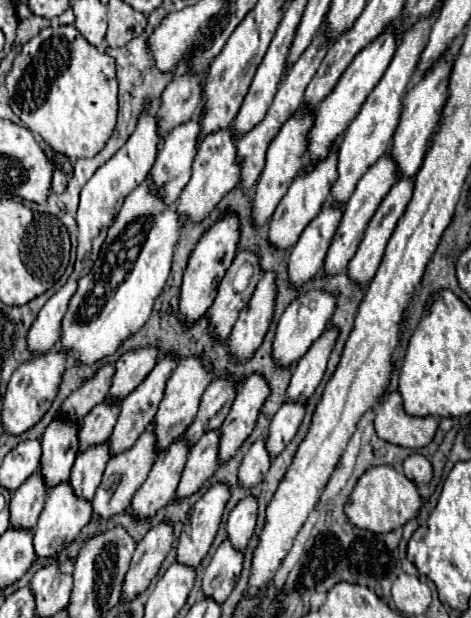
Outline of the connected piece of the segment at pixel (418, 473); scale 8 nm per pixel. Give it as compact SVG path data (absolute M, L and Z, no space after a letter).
M414 453L404 461L404 475L416 485L426 485L432 479L432 465L424 455Z

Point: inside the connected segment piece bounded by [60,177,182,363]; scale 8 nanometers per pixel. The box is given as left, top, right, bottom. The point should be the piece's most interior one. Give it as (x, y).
(113, 301)

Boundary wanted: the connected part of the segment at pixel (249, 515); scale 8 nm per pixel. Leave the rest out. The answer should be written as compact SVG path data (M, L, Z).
M254 495L244 497L230 511L226 531L228 531L228 539L232 539L232 543L236 543L236 547L244 549L248 545L248 541L252 539L254 529L256 529L256 517L258 517L258 499Z

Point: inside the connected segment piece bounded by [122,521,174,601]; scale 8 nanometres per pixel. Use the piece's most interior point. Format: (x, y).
(150, 552)

